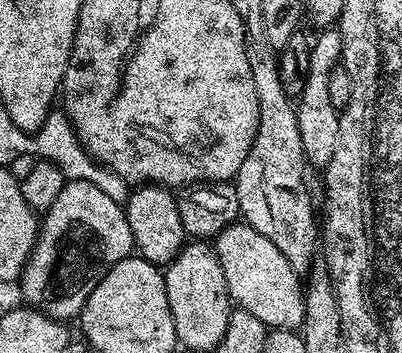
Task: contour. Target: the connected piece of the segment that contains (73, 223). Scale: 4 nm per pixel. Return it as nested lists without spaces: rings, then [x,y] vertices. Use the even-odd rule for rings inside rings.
[[[70,180],[59,190],[59,198],[44,213],[37,233],[37,245],[25,263],[25,269],[20,274],[19,285],[25,295],[24,303],[39,312],[45,312],[55,320],[69,322],[69,319],[80,317],[83,306],[95,290],[95,286],[119,261],[126,260],[134,251],[131,238],[131,226],[127,226],[125,209],[122,205],[111,202],[99,186],[82,180]]]

